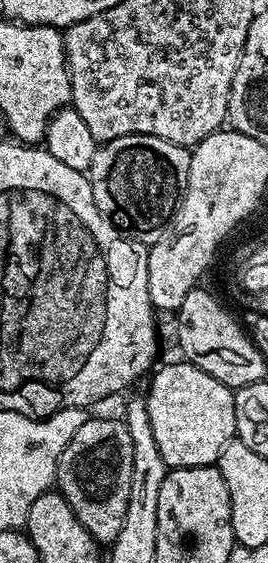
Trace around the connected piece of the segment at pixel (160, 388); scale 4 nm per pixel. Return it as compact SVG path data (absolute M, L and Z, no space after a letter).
M179 361L157 370L151 376L146 402L150 413L150 429L154 429L154 441L158 441L158 453L167 467L211 467L219 460L222 449L236 435L235 394L233 388L222 385L210 373L198 369L193 363Z

